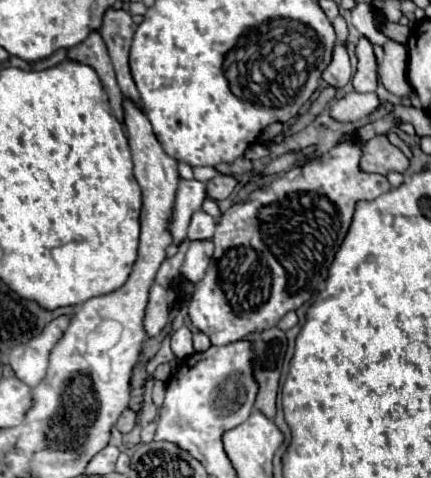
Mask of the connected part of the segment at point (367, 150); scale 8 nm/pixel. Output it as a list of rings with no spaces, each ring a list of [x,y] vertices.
[[[377,135],[367,143],[361,143],[361,161],[359,169],[365,173],[387,175],[389,171],[403,173],[409,167],[409,159],[389,143],[387,135]]]

